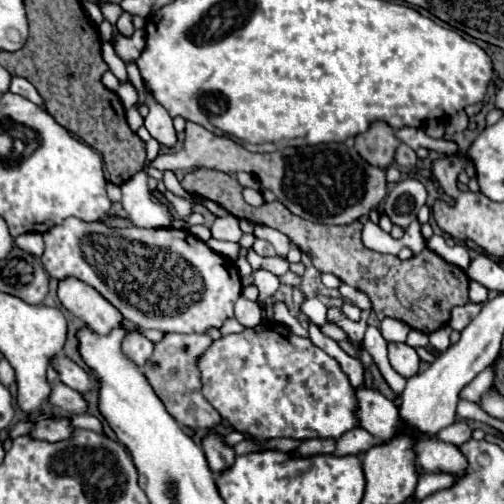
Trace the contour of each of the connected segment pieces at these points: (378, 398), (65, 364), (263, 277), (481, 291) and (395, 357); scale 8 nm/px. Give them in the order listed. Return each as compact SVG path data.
M355 388L355 400L355 418L361 428L369 430L377 438L377 442L389 440L399 428L399 410L393 406L393 402L381 392L369 388Z
M57 354L51 358L51 366L55 368L55 372L59 374L59 380L63 384L67 384L69 388L77 390L77 392L87 392L87 390L97 390L97 380L93 378L93 374L89 374L87 370L83 370L81 366L77 366L73 360L69 360L63 354Z
M259 268L259 270L253 270L253 280L255 280L255 286L259 288L259 304L267 298L271 298L275 294L275 290L279 288L279 278L265 270L265 268Z
M471 282L471 286L469 286L469 298L471 298L471 302L483 302L483 300L487 300L487 288L483 286L483 284L479 284L479 282Z
M389 342L389 362L401 376L411 378L417 374L421 360L417 356L417 350L407 342Z

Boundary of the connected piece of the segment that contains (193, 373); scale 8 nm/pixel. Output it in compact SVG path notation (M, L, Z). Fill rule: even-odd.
M163 334L163 338L155 344L151 358L147 360L147 366L141 368L155 394L165 404L167 412L181 426L213 430L221 422L219 412L209 404L209 400L201 392L201 372L197 366L199 358L205 354L211 342L211 336L207 334Z

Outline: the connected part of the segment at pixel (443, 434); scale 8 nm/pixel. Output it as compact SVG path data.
M461 420L461 422L453 422L451 426L443 428L443 430L437 434L437 438L443 440L443 442L449 442L449 444L459 446L459 444L463 444L463 442L467 442L467 440L471 438L471 428L469 428L463 420Z

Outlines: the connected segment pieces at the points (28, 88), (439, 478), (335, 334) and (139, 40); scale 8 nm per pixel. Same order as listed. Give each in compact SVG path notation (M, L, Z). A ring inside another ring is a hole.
M13 76L11 78L11 88L9 88L13 94L19 94L19 96L25 96L27 100L33 100L37 106L43 108L43 100L39 96L39 92L33 88L33 84L25 78L19 78L19 76Z
M423 470L421 478L419 478L419 484L417 484L415 492L413 492L413 500L419 502L425 496L429 496L429 494L441 490L441 488L449 488L449 486L453 486L451 476L447 476L447 474L431 474L431 472Z
M325 322L323 326L321 326L321 332L325 334L325 336L329 336L329 338L333 338L333 340L349 340L347 338L347 334L339 328L339 326L335 326L335 324L331 324L331 322Z
M135 30L131 36L125 36L121 32L111 36L111 44L115 48L115 54L125 62L131 64L141 56L141 50L145 46L145 32L143 30Z

